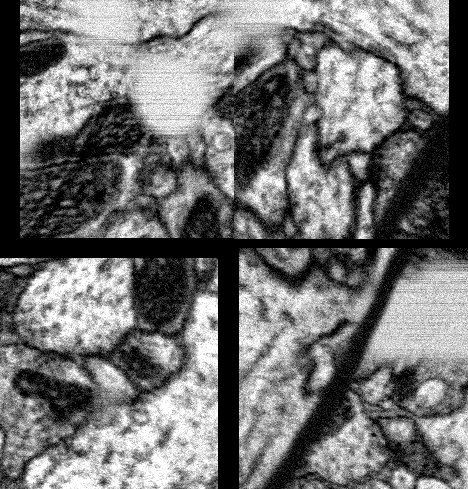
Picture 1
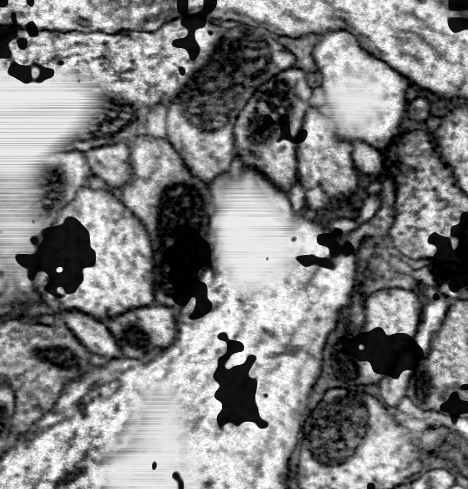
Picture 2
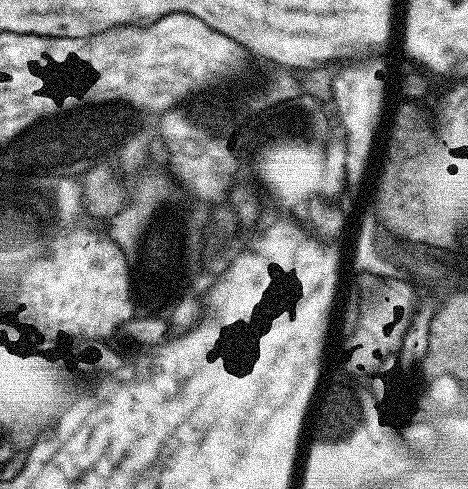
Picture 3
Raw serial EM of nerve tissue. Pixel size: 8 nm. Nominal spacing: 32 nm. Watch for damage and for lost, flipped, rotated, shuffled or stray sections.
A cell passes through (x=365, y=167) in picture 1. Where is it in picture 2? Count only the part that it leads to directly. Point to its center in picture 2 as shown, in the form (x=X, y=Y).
(x=370, y=161)

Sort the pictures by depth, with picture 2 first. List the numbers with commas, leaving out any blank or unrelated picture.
2, 3, 1

